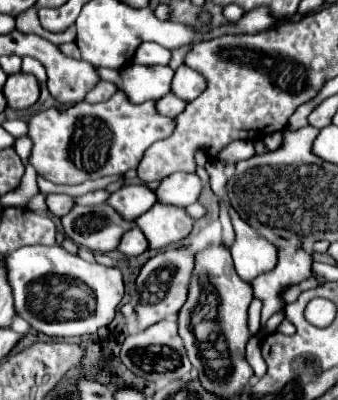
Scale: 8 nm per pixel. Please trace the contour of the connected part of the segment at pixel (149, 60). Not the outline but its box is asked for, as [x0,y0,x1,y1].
[135,44,171,64]

